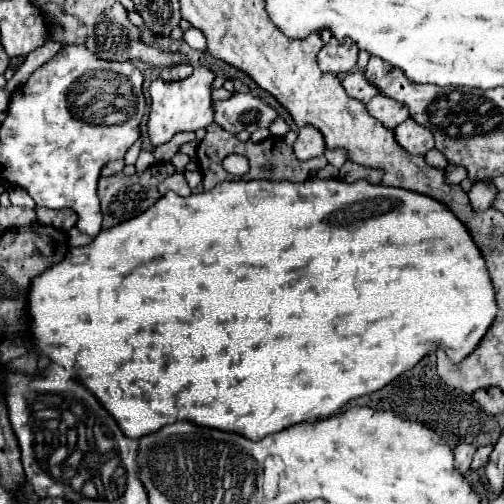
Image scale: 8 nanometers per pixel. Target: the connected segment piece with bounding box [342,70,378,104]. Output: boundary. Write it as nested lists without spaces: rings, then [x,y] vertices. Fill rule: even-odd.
[[[352,72],[352,74],[348,74],[344,80],[342,80],[342,88],[346,90],[346,94],[350,96],[350,98],[356,98],[356,100],[360,100],[360,102],[368,102],[370,98],[374,98],[376,94],[378,94],[378,90],[364,78],[364,74],[362,72]]]

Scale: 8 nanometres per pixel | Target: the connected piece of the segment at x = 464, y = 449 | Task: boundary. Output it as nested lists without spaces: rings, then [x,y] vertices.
[[[458,444],[454,448],[454,456],[456,456],[456,466],[462,474],[466,474],[470,470],[470,464],[472,464],[472,454],[474,454],[474,446],[470,444]]]

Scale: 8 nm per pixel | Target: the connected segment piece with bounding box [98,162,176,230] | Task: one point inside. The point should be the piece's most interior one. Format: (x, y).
(122, 197)

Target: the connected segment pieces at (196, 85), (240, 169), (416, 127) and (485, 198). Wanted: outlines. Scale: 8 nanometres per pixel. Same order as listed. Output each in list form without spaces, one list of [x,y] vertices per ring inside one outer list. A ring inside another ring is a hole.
[[[196,68],[186,80],[164,82],[156,78],[150,82],[150,116],[148,116],[148,136],[152,146],[162,146],[172,140],[178,132],[196,132],[198,128],[206,128],[214,122],[212,110],[212,94],[210,86],[214,80],[214,72],[208,68]]]
[[[232,154],[232,156],[224,158],[224,168],[234,176],[244,176],[248,172],[248,162],[246,162],[246,158]]]
[[[408,118],[406,122],[402,122],[394,130],[394,138],[410,154],[424,156],[428,150],[434,148],[434,136],[430,134],[430,130],[426,130],[424,126],[420,126],[418,122],[414,122],[412,118]]]
[[[476,182],[472,186],[472,190],[468,192],[468,198],[470,198],[470,204],[474,210],[486,210],[492,206],[496,194],[498,194],[498,190],[492,182]]]

